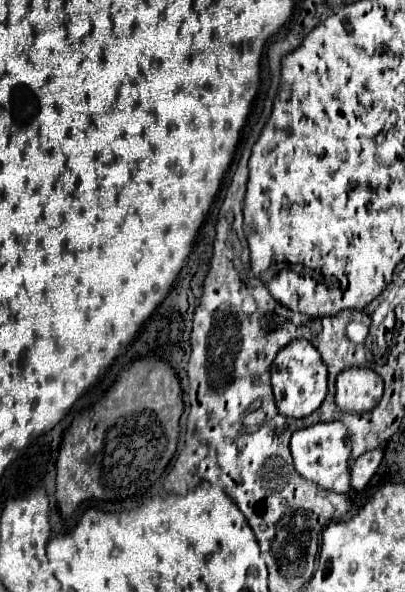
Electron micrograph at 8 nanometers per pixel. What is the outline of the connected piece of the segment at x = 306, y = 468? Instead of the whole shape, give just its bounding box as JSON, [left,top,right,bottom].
[291,421,351,493]

